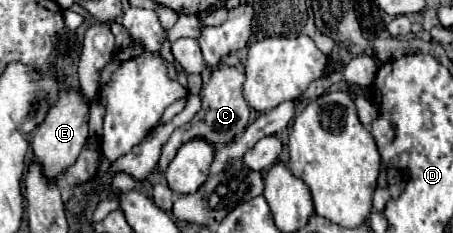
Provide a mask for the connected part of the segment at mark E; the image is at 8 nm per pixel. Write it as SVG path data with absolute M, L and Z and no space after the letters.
M64 89L60 91L58 103L48 111L44 123L32 137L34 161L40 161L40 165L44 165L44 177L48 177L48 181L58 181L64 175L64 169L68 169L68 165L74 165L86 141L88 141L88 105L84 103L80 91Z

